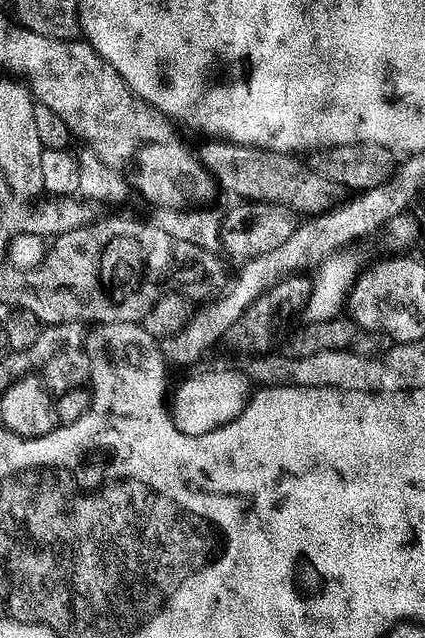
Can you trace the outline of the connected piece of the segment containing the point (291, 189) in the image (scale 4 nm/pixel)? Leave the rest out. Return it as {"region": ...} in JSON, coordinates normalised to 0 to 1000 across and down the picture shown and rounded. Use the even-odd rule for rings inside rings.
{"region":[[[487,219],[480,224],[480,229],[464,235],[464,246],[475,263],[513,285],[518,293],[529,292],[572,310],[595,310],[598,318],[645,320],[664,323],[704,339],[739,339],[760,335],[767,329],[781,329],[809,315],[809,292],[774,282],[739,265],[725,263],[720,266],[718,262],[701,255],[706,252],[682,241],[664,241],[640,235],[607,235],[593,229],[562,229],[555,223],[522,219]]]}

